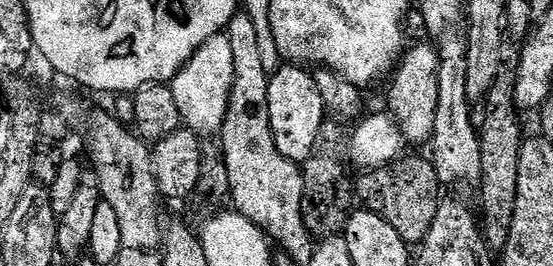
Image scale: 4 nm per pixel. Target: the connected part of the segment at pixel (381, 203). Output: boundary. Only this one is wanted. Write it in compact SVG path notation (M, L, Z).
M399 157L389 165L367 170L356 179L356 199L365 210L375 211L408 245L421 245L436 221L438 204L443 198L444 187L438 182L431 160Z

